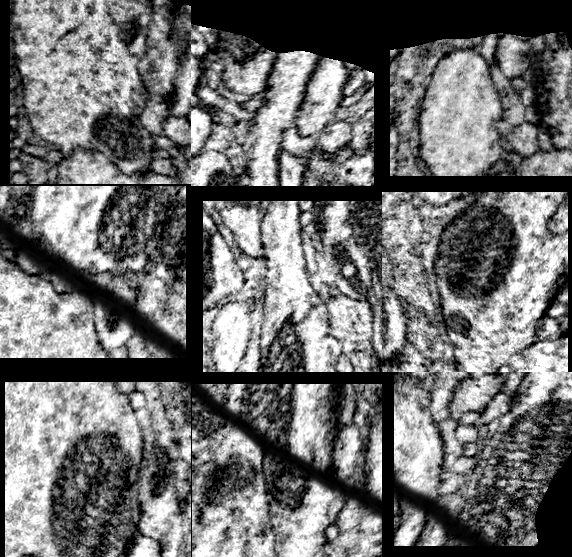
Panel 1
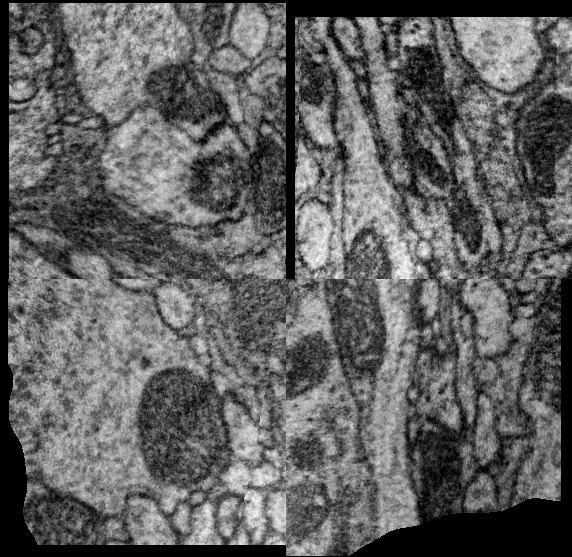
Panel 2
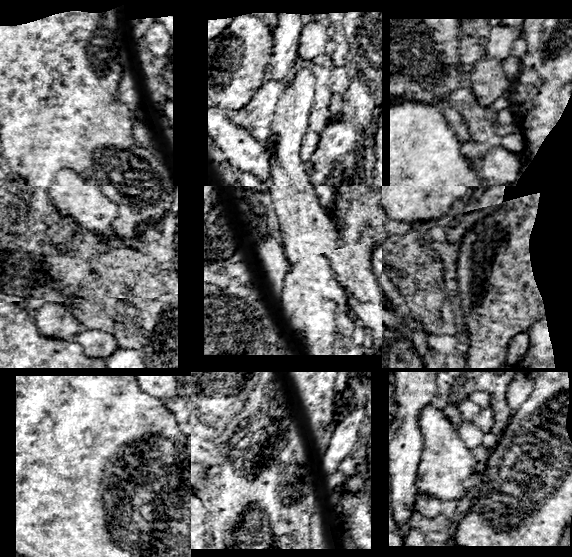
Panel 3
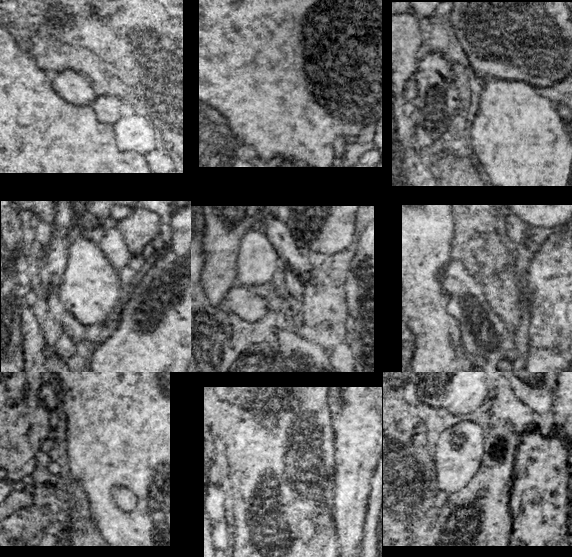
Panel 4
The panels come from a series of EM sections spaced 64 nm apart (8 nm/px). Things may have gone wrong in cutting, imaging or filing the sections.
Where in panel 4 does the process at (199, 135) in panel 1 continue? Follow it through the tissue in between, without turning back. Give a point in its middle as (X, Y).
(258, 261)

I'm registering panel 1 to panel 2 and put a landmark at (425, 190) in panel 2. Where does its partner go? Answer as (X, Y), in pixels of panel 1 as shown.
(349, 301)

